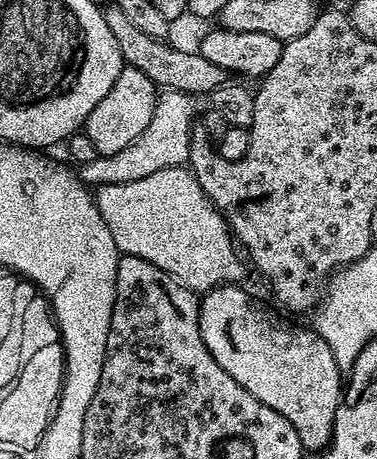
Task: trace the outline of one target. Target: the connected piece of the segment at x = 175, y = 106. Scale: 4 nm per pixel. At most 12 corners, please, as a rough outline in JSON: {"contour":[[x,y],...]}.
{"contour":[[163,91],[144,134],[81,165],[90,186],[185,165],[196,127],[185,92]]}

